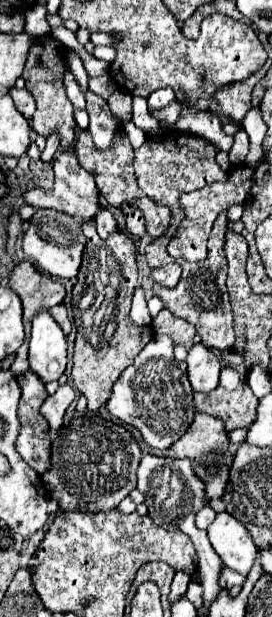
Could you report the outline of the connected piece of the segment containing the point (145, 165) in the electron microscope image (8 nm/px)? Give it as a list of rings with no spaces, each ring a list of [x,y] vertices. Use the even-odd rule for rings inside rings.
[[[163,131],[161,139],[163,141],[157,143],[149,137],[147,143],[141,149],[135,151],[135,177],[137,177],[139,187],[145,191],[147,197],[151,197],[153,201],[157,201],[161,205],[167,205],[171,209],[169,233],[165,233],[165,237],[155,239],[145,249],[147,265],[151,269],[157,269],[157,267],[163,267],[163,265],[175,261],[167,253],[167,245],[169,245],[169,239],[175,235],[177,227],[181,225],[185,217],[184,209],[179,201],[180,195],[195,191],[195,189],[201,189],[201,187],[209,185],[213,181],[223,181],[225,179],[225,171],[215,161],[217,151],[205,139],[195,137],[195,135],[187,135],[187,133],[181,133],[181,131]]]

